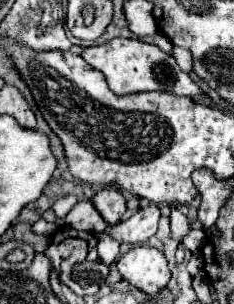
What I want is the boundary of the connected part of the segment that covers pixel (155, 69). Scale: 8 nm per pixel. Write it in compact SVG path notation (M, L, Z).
M111 39L103 45L93 45L93 47L83 49L81 57L93 69L105 75L105 81L115 95L131 95L131 93L141 93L141 91L165 91L165 93L187 95L187 97L203 95L199 87L191 81L191 77L179 69L179 65L175 63L171 55L139 39Z

